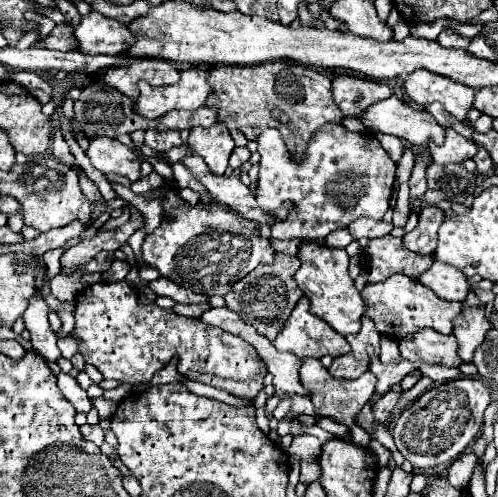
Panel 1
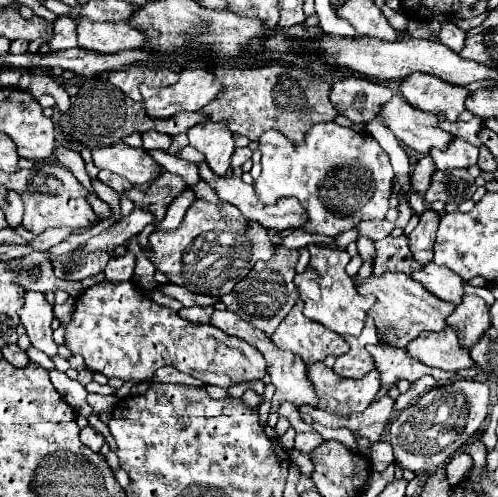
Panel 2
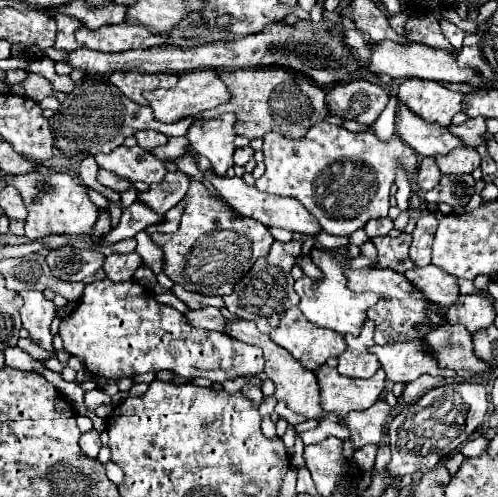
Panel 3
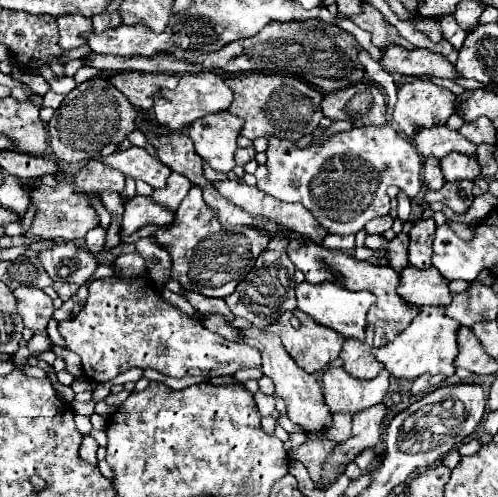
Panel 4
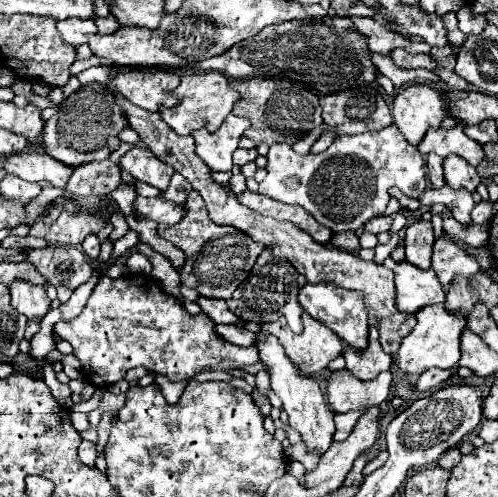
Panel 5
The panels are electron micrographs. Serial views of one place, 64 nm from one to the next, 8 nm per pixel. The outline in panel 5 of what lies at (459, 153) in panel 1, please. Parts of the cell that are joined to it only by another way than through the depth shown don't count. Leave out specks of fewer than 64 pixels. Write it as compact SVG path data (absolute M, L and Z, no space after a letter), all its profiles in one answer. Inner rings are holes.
M450 154L448 158L444 158L444 178L448 186L468 188L470 192L474 192L480 182L478 170L456 154Z

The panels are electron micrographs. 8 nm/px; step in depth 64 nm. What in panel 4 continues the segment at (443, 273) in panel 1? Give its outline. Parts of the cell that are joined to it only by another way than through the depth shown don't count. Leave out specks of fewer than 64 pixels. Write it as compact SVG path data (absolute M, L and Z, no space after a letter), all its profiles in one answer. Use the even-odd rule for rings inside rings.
M406 266L400 272L400 296L416 306L448 306L452 302L452 292L448 288L448 280L440 276L436 268L416 268Z

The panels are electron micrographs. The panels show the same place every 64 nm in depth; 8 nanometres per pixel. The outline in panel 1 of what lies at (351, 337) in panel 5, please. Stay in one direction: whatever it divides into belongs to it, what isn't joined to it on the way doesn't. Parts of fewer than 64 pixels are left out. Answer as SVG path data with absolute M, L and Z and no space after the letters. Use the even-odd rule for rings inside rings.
M302 242L298 250L298 260L302 262L302 266L294 274L294 280L310 298L312 312L326 320L342 336L356 334L360 330L360 318L364 316L366 308L360 292L354 286L354 280L348 274L350 256L346 254L346 250L334 250L318 242Z

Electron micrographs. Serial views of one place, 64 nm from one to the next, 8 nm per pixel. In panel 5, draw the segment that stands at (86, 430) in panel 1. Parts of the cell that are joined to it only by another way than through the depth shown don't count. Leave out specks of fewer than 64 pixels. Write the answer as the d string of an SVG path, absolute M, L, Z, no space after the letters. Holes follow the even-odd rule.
M82 440L80 448L78 448L78 458L86 466L94 466L94 462L96 462L96 444L90 442L90 440Z

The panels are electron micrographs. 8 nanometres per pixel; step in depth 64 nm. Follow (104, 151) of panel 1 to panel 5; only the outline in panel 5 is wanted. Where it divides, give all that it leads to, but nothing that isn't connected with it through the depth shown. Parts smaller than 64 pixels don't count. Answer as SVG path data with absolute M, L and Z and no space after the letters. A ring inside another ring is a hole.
M134 146L120 158L120 168L126 170L134 180L146 182L150 186L156 186L158 190L166 190L170 184L170 178L174 174L172 166L162 164L148 148Z

